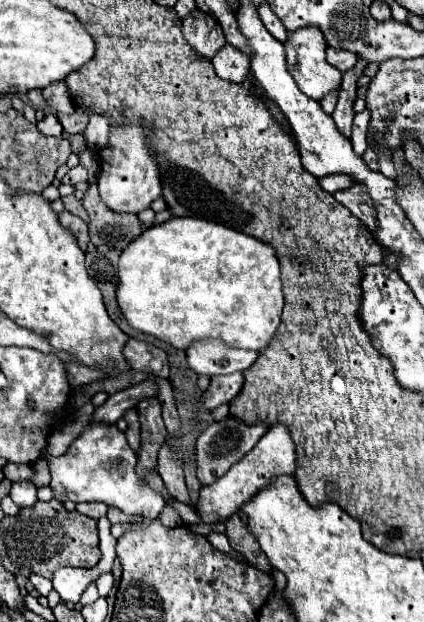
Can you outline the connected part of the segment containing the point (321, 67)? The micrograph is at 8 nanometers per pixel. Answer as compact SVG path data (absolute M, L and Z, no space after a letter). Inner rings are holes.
M306 26L306 28L298 28L294 32L288 32L288 38L284 42L286 64L288 64L290 76L294 78L298 88L314 100L322 100L326 92L340 86L340 82L342 82L342 72L338 72L338 68L334 68L326 62L326 48L328 48L328 44L326 44L322 32L318 32L318 28L314 28L314 26Z

